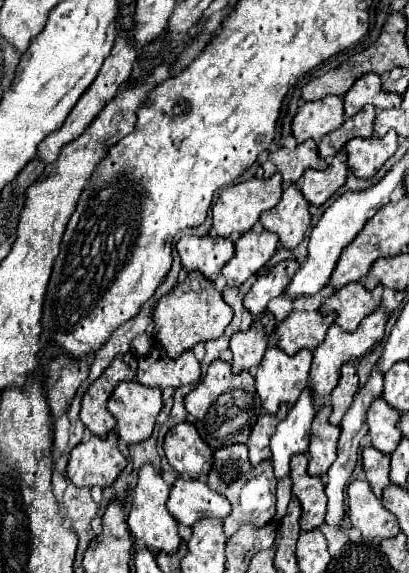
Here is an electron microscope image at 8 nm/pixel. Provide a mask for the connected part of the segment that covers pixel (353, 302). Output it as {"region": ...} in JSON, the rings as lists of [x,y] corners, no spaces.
{"region":[[[350,282],[344,288],[336,290],[336,294],[332,294],[328,298],[328,302],[324,302],[324,306],[336,312],[336,324],[342,326],[344,330],[352,332],[356,330],[356,326],[378,308],[382,300],[382,288],[376,286],[372,292],[366,290],[360,282]]]}

